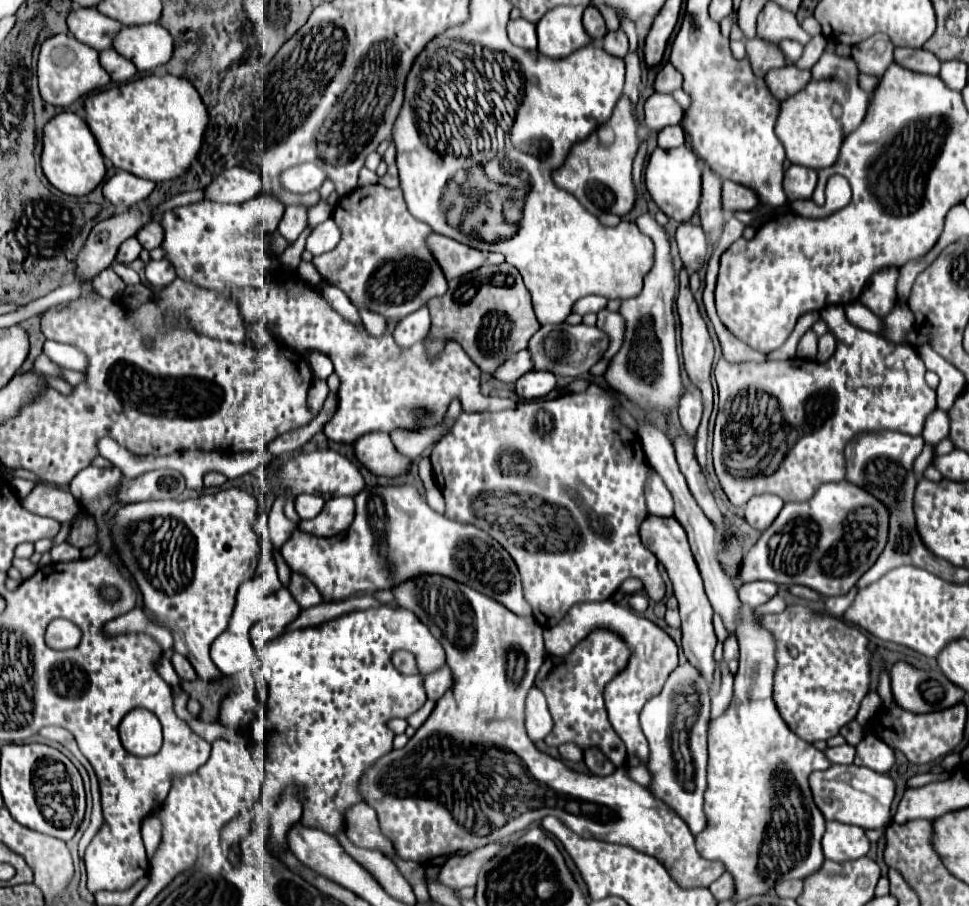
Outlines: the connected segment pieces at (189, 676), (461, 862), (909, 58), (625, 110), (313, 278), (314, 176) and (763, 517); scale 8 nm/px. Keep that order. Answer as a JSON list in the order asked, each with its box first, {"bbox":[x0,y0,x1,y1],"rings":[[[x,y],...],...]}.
[{"bbox":[172,654,196,682],"rings":[[[176,654],[172,656],[172,666],[176,670],[176,674],[182,678],[182,680],[188,680],[188,682],[194,682],[196,680],[196,672],[194,668],[190,666],[190,662],[186,658],[182,658],[182,654]]]},{"bbox":[438,842,502,890],"rings":[[[502,842],[488,844],[480,850],[474,850],[464,856],[450,856],[446,864],[442,866],[442,872],[438,880],[454,890],[460,890],[464,886],[474,886],[480,874],[480,868],[488,862],[488,858],[494,858],[494,854],[502,848]]]},{"bbox":[894,48,940,74],"rings":[[[896,48],[894,60],[914,72],[922,72],[922,74],[940,72],[940,60],[934,54],[926,52],[924,48]]]},{"bbox":[552,96,640,216],"rings":[[[622,96],[616,102],[614,114],[608,120],[610,128],[614,130],[614,142],[602,144],[598,140],[598,134],[592,132],[584,142],[576,142],[564,164],[552,172],[552,180],[558,188],[568,190],[576,196],[576,200],[594,216],[600,216],[604,212],[612,212],[618,216],[624,216],[632,210],[636,200],[636,188],[632,182],[632,160],[638,152],[640,138],[638,138],[638,126],[630,112],[630,102],[626,96]]]},{"bbox":[298,262,322,286],"rings":[[[300,262],[298,274],[300,274],[300,278],[302,278],[304,282],[308,282],[308,284],[312,284],[312,286],[318,286],[318,284],[322,282],[322,278],[320,278],[318,270],[312,266],[312,262]]]},{"bbox":[280,164,326,194],"rings":[[[314,164],[292,166],[280,174],[282,188],[286,188],[290,192],[298,192],[298,194],[318,190],[324,180],[326,180],[326,174],[322,174],[322,170],[318,170],[318,166],[314,166]]]},{"bbox":[744,494,784,532],"rings":[[[772,494],[754,496],[754,498],[746,504],[746,516],[744,516],[744,518],[746,518],[746,522],[748,522],[752,528],[764,532],[764,530],[770,526],[770,522],[774,522],[774,518],[776,518],[778,512],[782,510],[782,506],[784,506],[784,502],[782,502],[782,498],[778,498],[778,496],[772,496]]]}]

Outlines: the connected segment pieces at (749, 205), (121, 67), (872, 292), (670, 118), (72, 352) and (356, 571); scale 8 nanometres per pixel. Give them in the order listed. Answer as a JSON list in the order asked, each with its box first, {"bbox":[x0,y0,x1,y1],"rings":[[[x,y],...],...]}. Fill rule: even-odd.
[{"bbox":[722,180,758,212],"rings":[[[732,180],[722,182],[722,210],[738,212],[738,210],[754,210],[758,206],[758,196]]]},{"bbox":[100,48,136,82],"rings":[[[112,48],[100,52],[100,64],[110,74],[112,82],[126,82],[136,74],[136,66]]]},{"bbox":[860,268,898,314],"rings":[[[898,268],[880,270],[862,292],[860,302],[864,302],[864,306],[874,314],[888,314],[896,302],[896,278]]]},{"bbox":[644,94,684,130],"rings":[[[652,94],[644,104],[644,126],[648,130],[662,130],[670,124],[680,124],[684,110],[670,94]]]},{"bbox":[44,340,88,372],"rings":[[[46,340],[44,344],[44,352],[46,356],[56,362],[58,366],[66,368],[66,370],[74,370],[74,372],[86,372],[88,368],[88,358],[86,354],[76,348],[76,346],[70,346],[70,344],[60,344],[60,342],[54,342],[54,340]]]},{"bbox":[282,486,532,616],"rings":[[[374,486],[362,490],[354,496],[356,502],[356,518],[348,528],[348,534],[342,532],[332,538],[318,538],[296,528],[292,536],[282,544],[282,556],[292,572],[306,574],[306,578],[314,580],[316,588],[324,602],[346,600],[352,594],[376,594],[378,590],[394,590],[398,584],[424,576],[424,574],[442,574],[460,584],[474,588],[476,592],[490,596],[504,604],[508,610],[520,616],[530,616],[532,610],[522,594],[522,582],[518,568],[512,556],[486,532],[472,524],[462,524],[450,520],[438,512],[434,512],[426,500],[418,494],[414,486]]]}]

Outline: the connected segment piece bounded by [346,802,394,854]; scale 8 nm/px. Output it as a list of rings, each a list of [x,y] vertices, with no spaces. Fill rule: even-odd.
[[[358,802],[346,810],[346,834],[348,838],[368,850],[384,850],[386,854],[394,854],[394,848],[386,836],[378,830],[376,814],[366,802]]]

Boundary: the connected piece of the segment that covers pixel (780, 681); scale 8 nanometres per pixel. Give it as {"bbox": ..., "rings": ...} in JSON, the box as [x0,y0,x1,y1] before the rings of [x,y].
{"bbox":[760,604,872,742],"rings":[[[802,604],[788,606],[780,614],[762,616],[760,626],[776,640],[772,696],[782,720],[806,742],[836,736],[844,724],[856,718],[858,706],[868,692],[868,662],[872,658],[868,638],[846,622],[820,616]]]}

